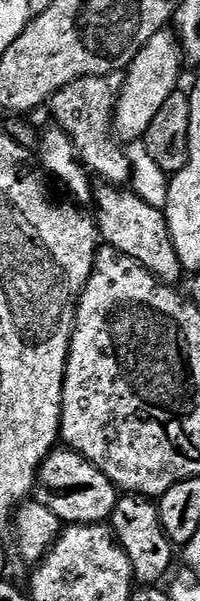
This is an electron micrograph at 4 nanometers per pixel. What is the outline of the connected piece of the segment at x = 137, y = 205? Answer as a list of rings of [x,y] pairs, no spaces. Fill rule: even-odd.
[[[101,186],[96,192],[97,189],[92,193],[91,201],[93,200],[93,208],[97,211],[95,223],[100,232],[100,239],[122,256],[129,256],[135,263],[143,265],[161,283],[176,285],[176,280],[183,276],[183,269],[177,261],[173,243],[169,238],[164,211],[160,207],[148,204],[132,190]]]

